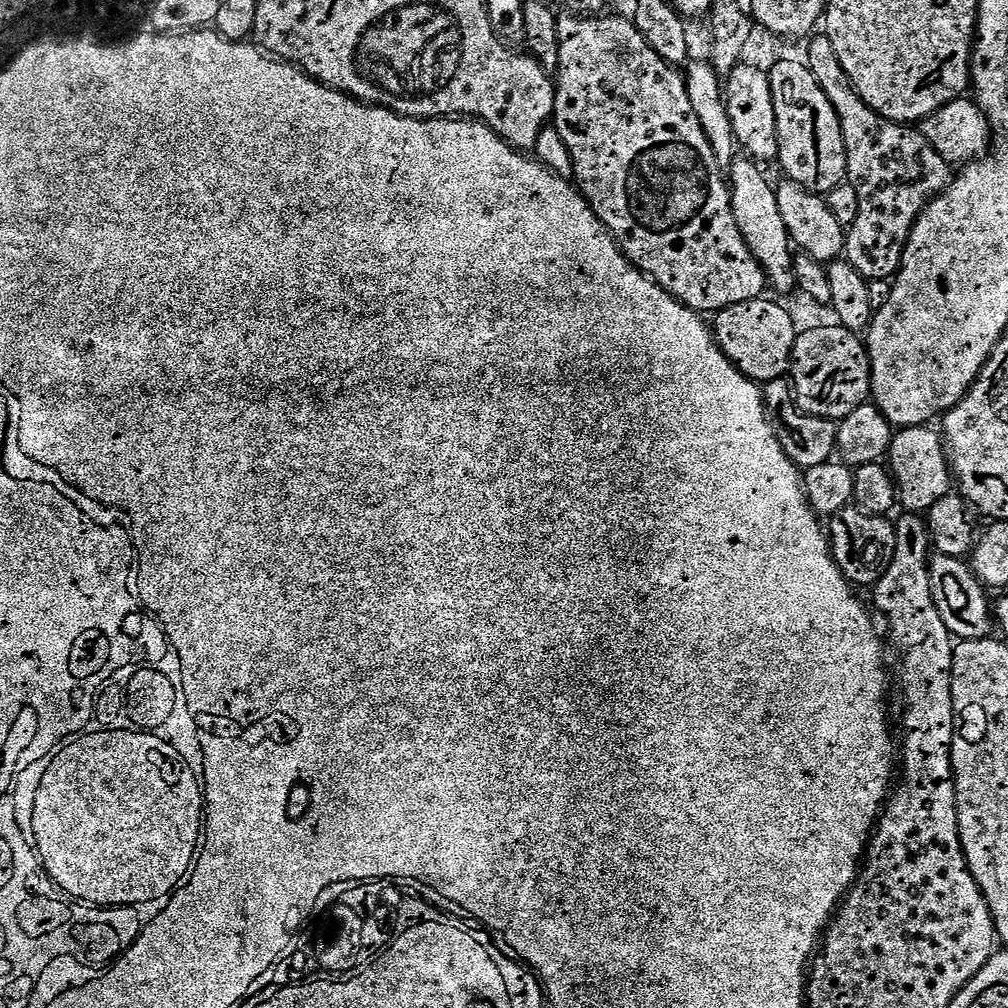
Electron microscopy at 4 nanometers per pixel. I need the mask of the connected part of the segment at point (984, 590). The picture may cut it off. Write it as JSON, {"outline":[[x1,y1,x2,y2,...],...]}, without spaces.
{"outline":[[933,555,928,561,928,573,934,606,938,606,938,614,942,614,946,630,952,633,957,641,983,640,993,635,994,608,991,603,988,605,989,589,980,583,967,559]]}

